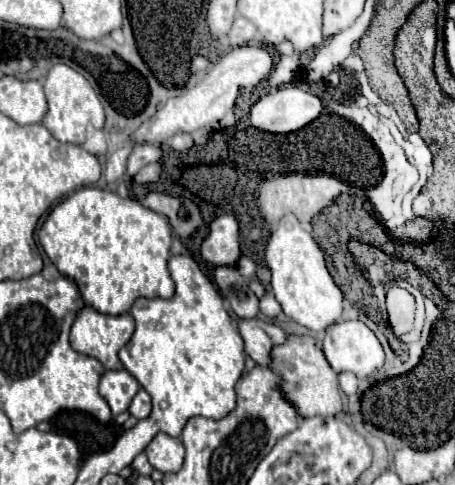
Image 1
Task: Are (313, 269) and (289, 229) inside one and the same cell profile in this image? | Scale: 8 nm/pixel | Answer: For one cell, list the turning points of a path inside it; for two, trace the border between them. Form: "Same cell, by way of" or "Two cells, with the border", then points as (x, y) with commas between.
Same cell, by way of (289, 253)

